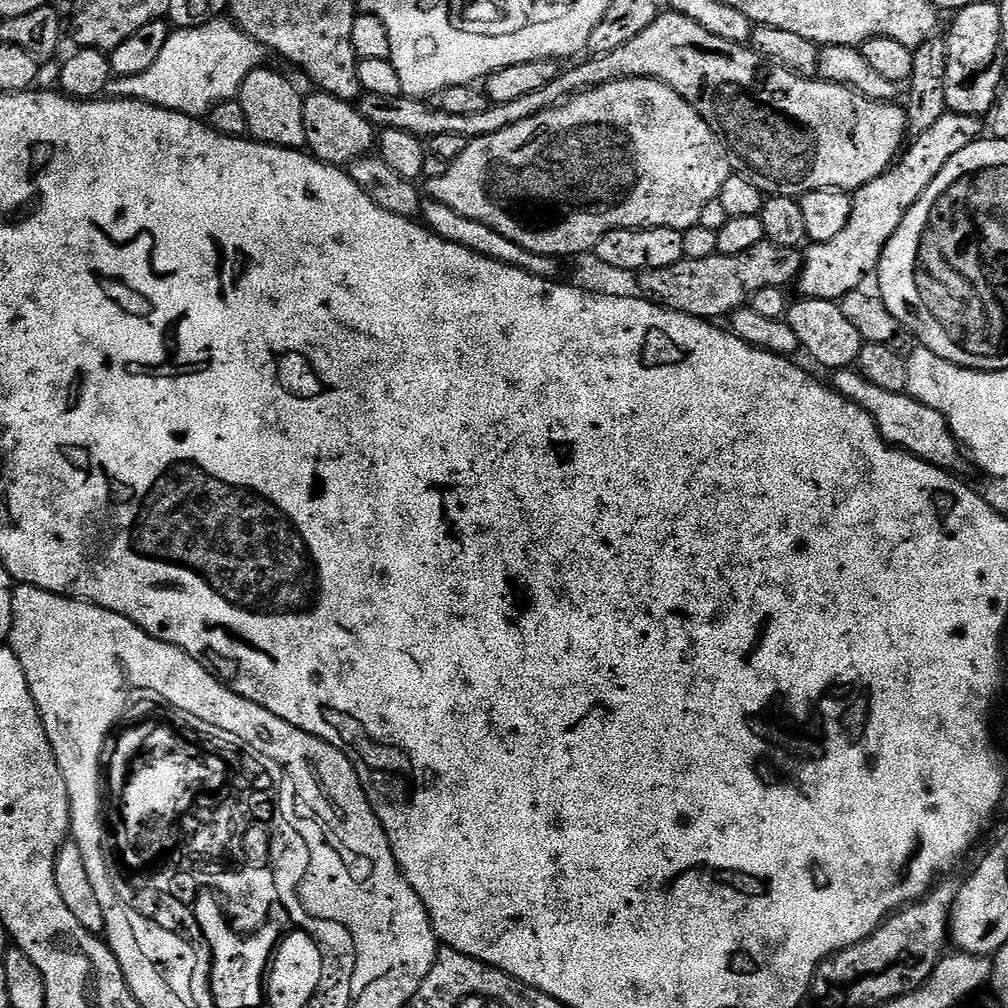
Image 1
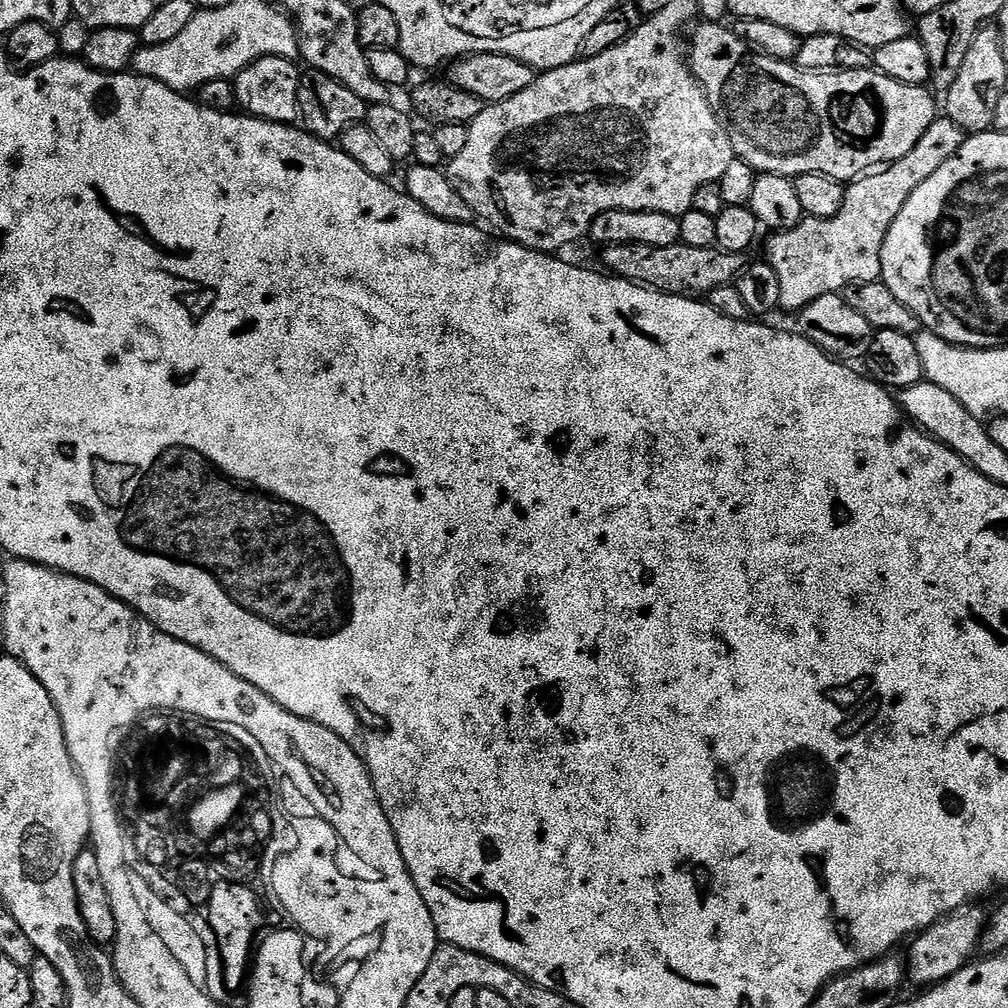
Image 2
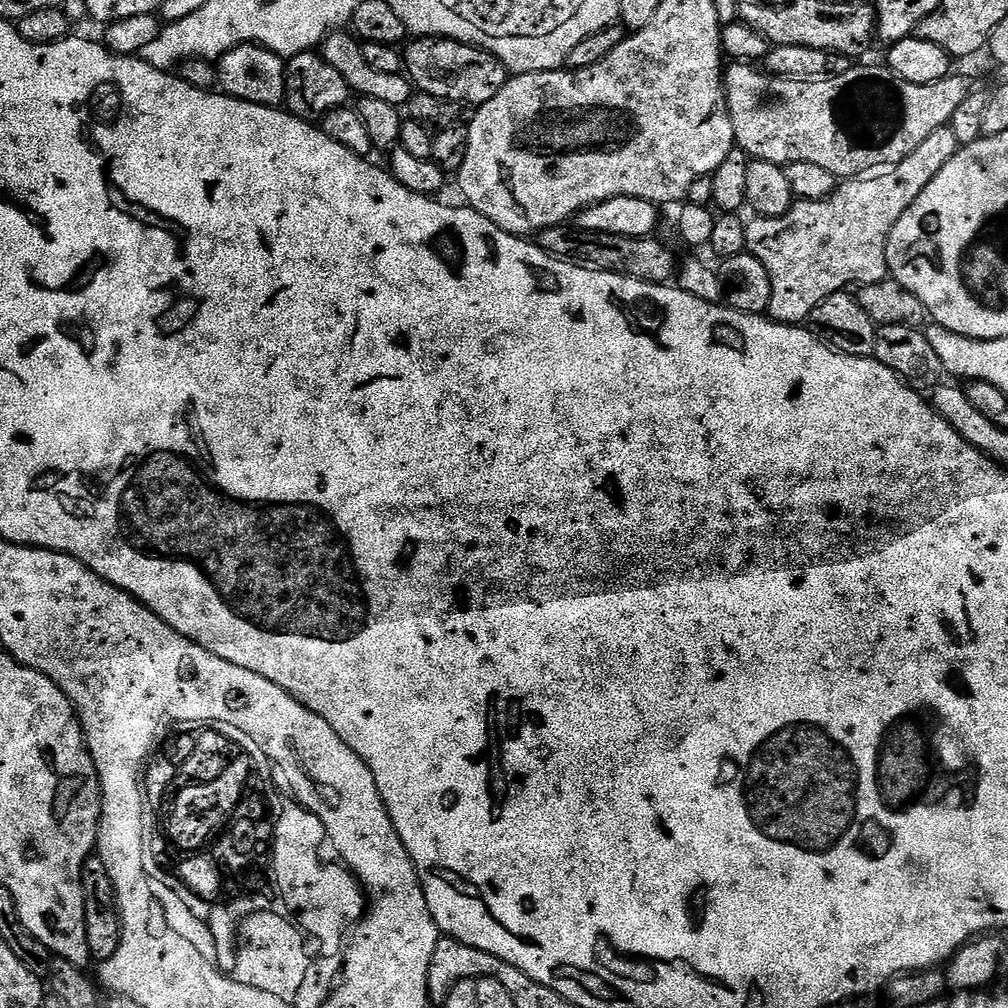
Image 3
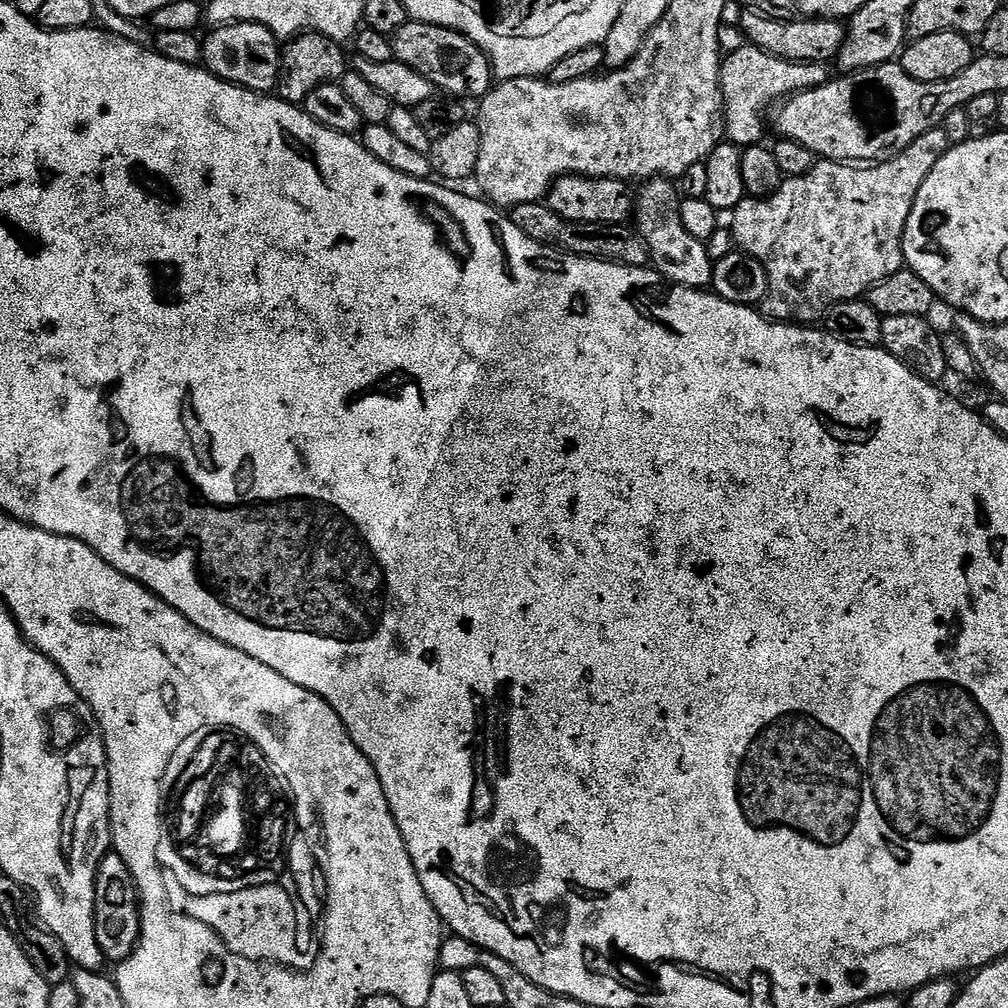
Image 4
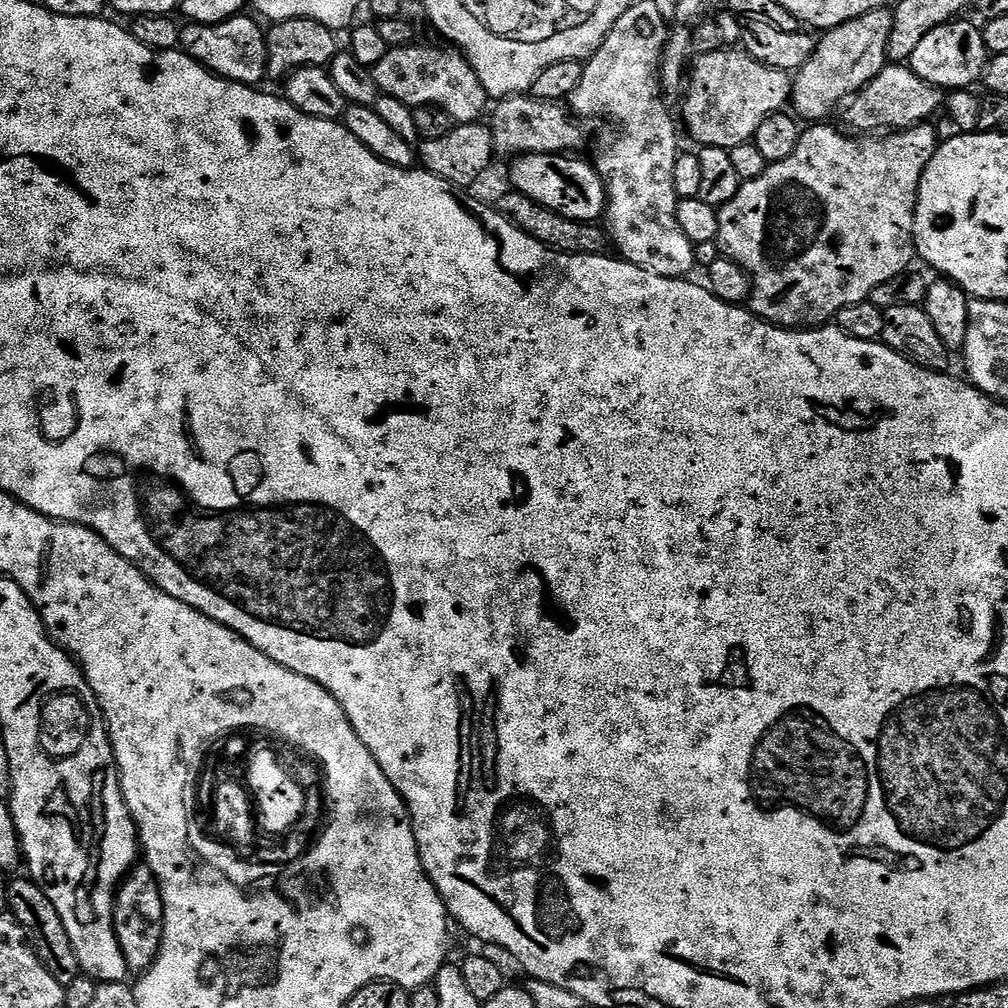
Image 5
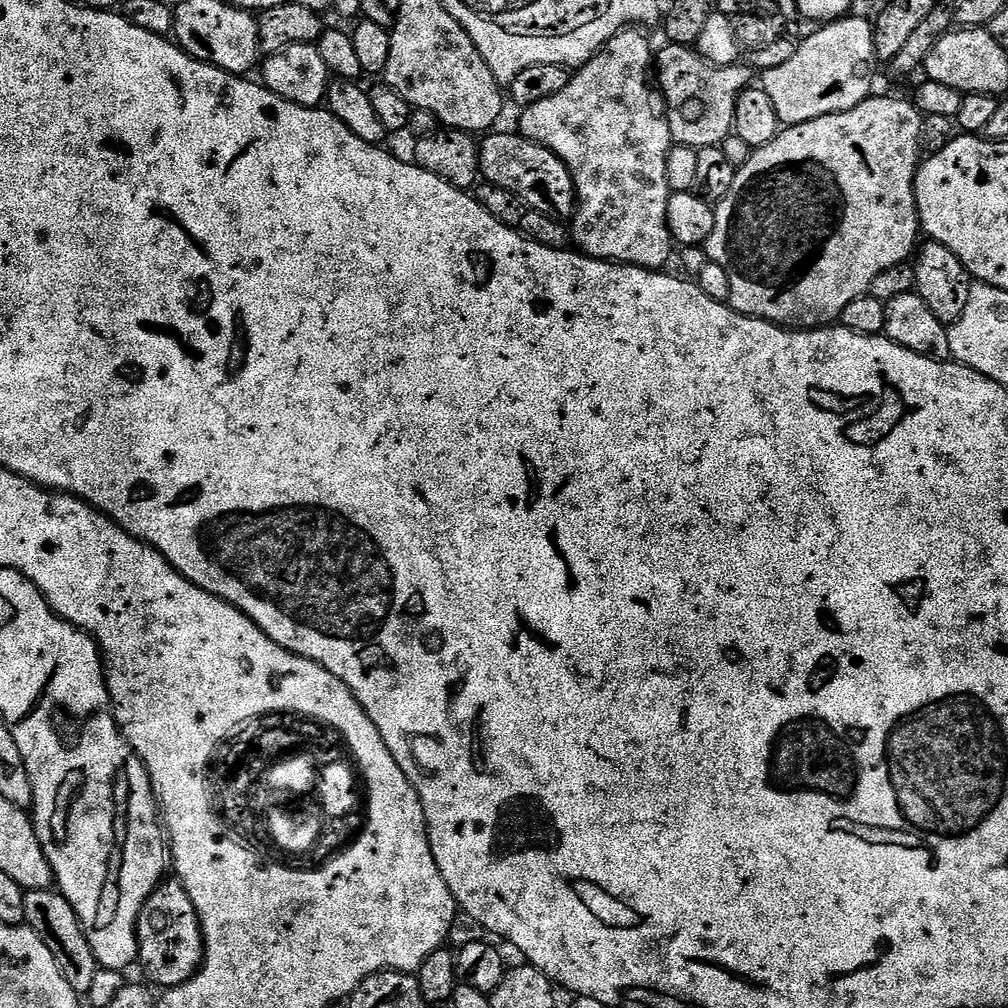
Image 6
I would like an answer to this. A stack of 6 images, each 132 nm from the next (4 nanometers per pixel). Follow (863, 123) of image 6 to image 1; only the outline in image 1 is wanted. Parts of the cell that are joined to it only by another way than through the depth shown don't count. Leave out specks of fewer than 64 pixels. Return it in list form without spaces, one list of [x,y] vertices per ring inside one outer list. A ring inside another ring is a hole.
[[[947,111],[942,118],[938,118],[938,122],[934,122],[934,126],[930,126],[930,130],[915,137],[911,141],[913,144],[909,143],[903,149],[902,155],[887,172],[855,189],[846,230],[830,238],[830,242],[807,245],[798,281],[799,295],[809,300],[839,302],[847,292],[857,291],[863,285],[860,283],[879,269],[884,248],[898,226],[902,226],[902,218],[906,218],[910,206],[922,198],[926,186],[942,174],[942,166],[946,166],[958,150],[966,150],[966,146],[981,139],[983,132],[980,131],[985,131],[985,128],[981,117]]]

